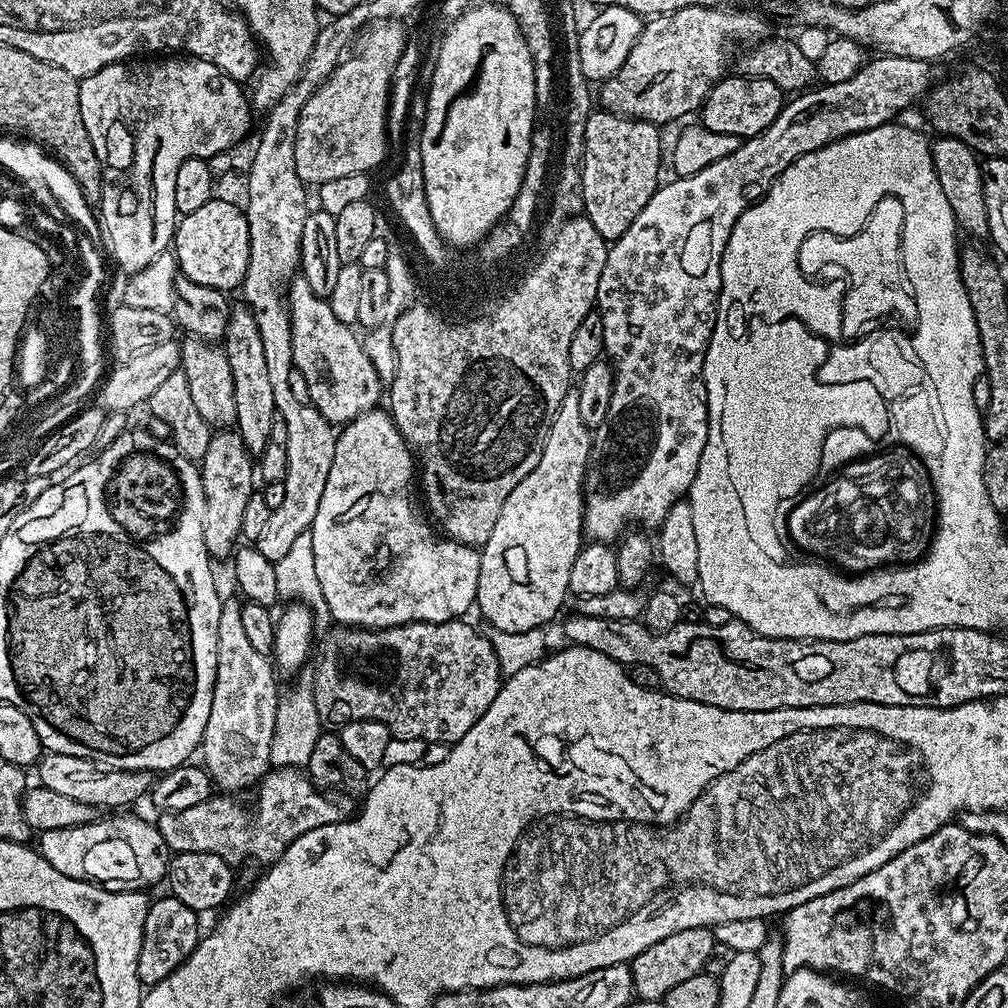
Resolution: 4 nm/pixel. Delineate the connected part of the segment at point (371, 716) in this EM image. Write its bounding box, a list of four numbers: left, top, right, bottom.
[313,619,502,744]

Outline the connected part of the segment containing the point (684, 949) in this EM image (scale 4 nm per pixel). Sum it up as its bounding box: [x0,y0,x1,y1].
[630,928,717,1000]

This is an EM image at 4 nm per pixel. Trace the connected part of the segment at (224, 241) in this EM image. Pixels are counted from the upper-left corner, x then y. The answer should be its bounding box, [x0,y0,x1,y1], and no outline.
[174,198,250,294]

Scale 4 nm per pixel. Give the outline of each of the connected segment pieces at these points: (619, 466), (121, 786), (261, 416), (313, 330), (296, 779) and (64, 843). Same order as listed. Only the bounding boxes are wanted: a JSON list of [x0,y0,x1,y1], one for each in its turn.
[[584,54,933,542],[36,752,154,810],[222,306,277,458],[286,278,382,426],[260,768,345,862],[38,814,170,892]]

